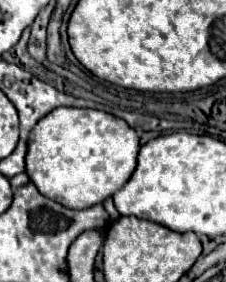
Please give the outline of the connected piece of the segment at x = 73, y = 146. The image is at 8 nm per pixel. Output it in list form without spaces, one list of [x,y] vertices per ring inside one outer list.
[[[58,107],[30,131],[26,173],[44,197],[68,209],[88,209],[112,197],[130,179],[138,149],[138,135],[124,119],[94,109]]]

